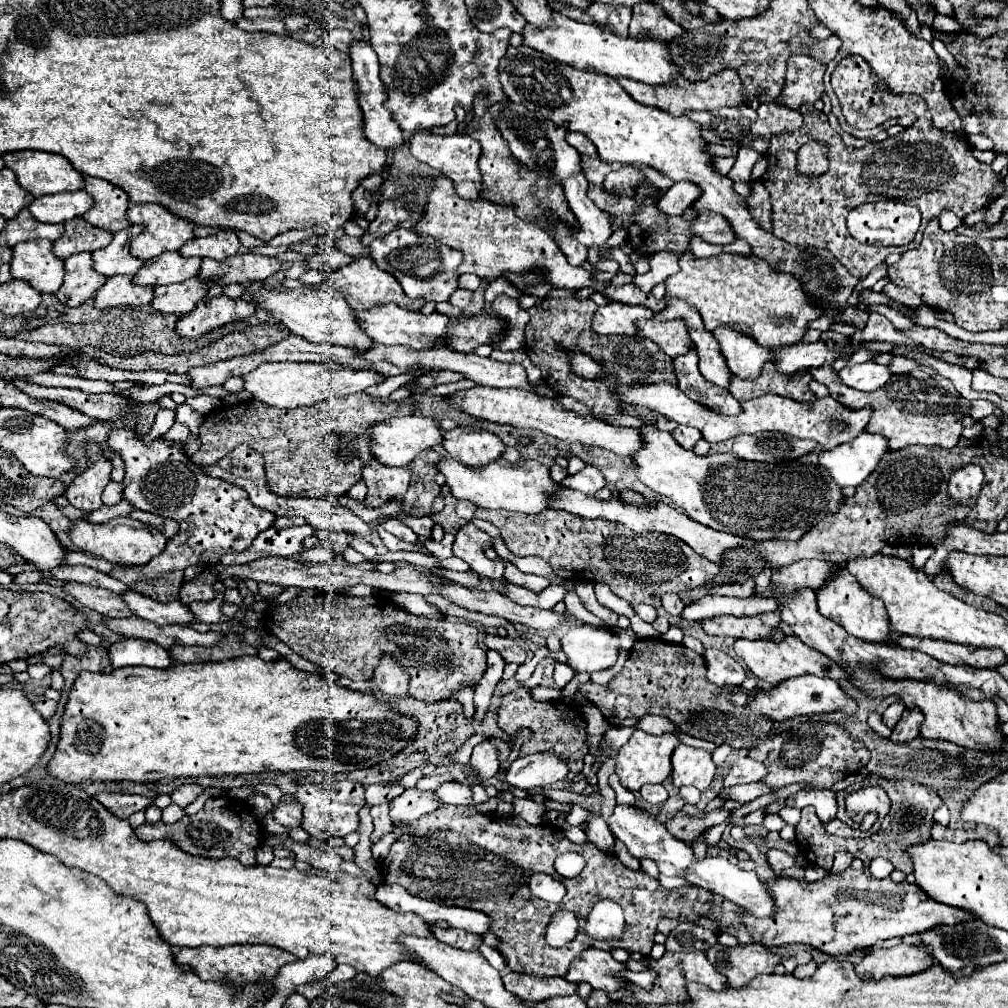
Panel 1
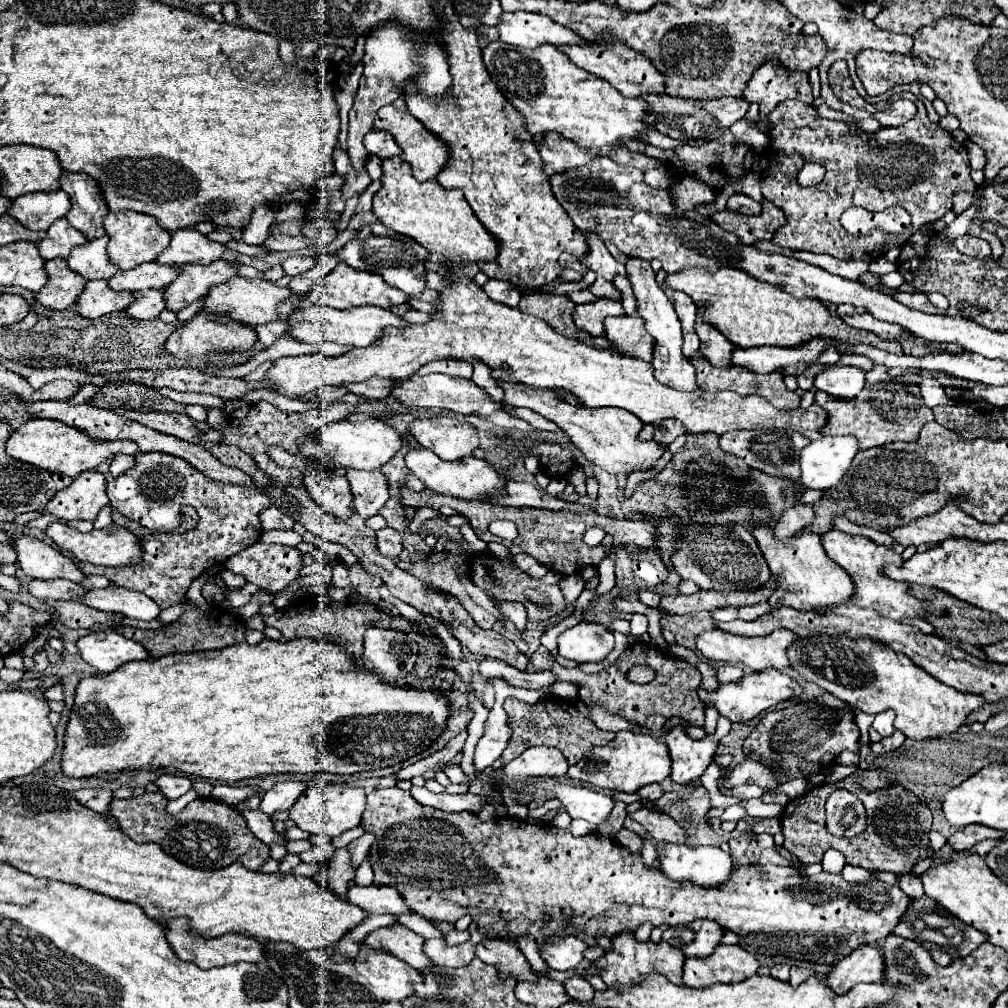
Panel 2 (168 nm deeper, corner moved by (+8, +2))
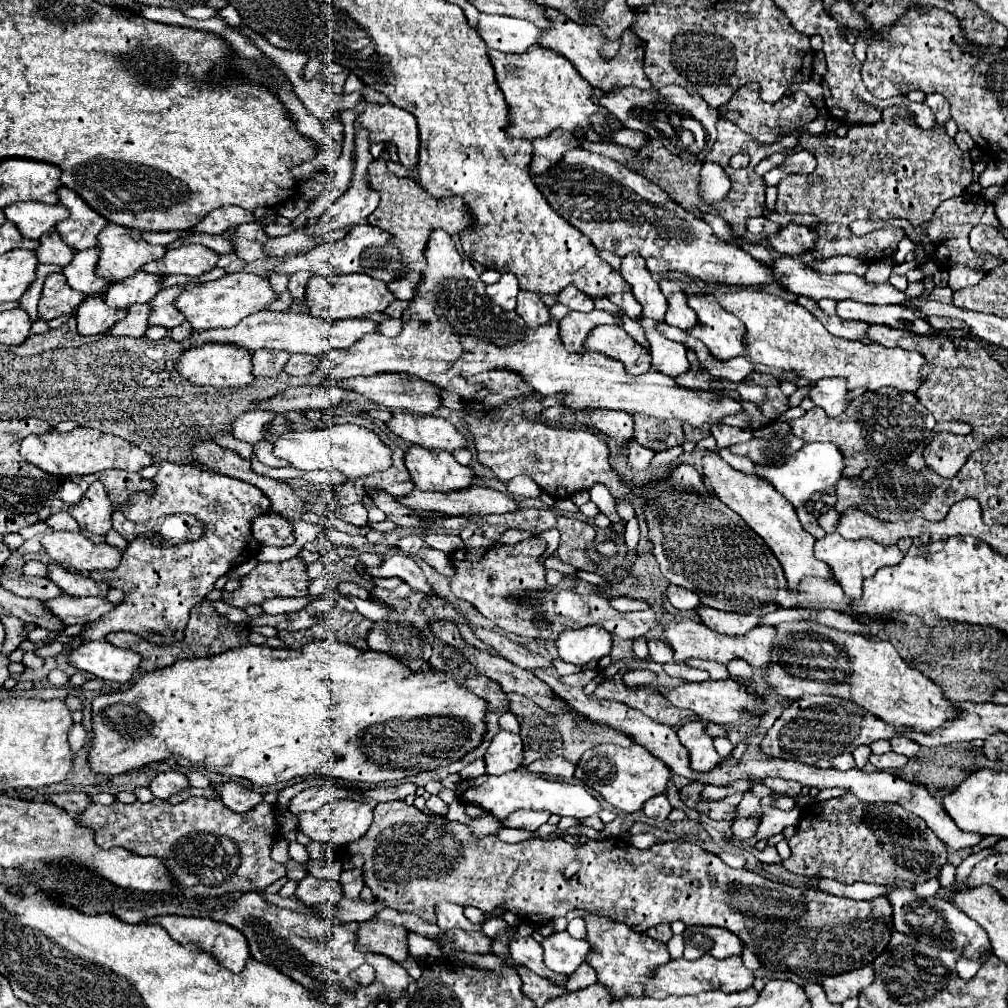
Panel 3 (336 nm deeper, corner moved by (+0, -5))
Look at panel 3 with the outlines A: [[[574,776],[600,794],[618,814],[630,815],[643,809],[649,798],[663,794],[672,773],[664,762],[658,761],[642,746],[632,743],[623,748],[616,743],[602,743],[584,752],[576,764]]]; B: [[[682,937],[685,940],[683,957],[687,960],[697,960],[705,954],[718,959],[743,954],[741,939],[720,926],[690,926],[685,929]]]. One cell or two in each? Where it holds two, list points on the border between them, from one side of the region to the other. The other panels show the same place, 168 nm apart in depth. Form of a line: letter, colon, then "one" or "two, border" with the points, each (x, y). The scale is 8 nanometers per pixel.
A: one
B: one

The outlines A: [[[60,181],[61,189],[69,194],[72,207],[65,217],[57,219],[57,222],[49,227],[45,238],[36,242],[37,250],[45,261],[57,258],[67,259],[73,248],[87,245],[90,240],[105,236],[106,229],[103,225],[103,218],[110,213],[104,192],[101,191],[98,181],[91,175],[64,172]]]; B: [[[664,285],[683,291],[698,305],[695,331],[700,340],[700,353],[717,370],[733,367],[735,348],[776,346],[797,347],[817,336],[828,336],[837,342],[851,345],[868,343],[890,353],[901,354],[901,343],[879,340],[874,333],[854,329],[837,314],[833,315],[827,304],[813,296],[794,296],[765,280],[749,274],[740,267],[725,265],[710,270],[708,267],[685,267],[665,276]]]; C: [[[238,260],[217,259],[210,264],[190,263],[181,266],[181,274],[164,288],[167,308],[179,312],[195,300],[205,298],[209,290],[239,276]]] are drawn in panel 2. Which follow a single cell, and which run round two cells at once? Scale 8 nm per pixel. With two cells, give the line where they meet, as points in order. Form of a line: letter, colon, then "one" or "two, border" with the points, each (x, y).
A: two, border (65, 217), (70, 224), (89, 240)
B: two, border (698, 306), (701, 307), (701, 318), (714, 326), (736, 347)
C: one

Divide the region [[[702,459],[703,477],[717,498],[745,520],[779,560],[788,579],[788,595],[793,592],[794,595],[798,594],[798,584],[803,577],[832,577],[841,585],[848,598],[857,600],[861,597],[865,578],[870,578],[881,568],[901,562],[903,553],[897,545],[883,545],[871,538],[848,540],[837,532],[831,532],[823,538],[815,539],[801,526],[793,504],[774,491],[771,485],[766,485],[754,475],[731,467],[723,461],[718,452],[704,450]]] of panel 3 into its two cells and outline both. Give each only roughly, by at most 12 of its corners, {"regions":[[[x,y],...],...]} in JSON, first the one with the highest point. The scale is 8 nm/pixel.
{"regions":[[[704,450],[717,498],[763,538],[788,595],[803,577],[832,577],[814,557],[791,502]],[[837,532],[815,540],[814,557],[852,600],[865,578],[894,566],[897,545]]]}

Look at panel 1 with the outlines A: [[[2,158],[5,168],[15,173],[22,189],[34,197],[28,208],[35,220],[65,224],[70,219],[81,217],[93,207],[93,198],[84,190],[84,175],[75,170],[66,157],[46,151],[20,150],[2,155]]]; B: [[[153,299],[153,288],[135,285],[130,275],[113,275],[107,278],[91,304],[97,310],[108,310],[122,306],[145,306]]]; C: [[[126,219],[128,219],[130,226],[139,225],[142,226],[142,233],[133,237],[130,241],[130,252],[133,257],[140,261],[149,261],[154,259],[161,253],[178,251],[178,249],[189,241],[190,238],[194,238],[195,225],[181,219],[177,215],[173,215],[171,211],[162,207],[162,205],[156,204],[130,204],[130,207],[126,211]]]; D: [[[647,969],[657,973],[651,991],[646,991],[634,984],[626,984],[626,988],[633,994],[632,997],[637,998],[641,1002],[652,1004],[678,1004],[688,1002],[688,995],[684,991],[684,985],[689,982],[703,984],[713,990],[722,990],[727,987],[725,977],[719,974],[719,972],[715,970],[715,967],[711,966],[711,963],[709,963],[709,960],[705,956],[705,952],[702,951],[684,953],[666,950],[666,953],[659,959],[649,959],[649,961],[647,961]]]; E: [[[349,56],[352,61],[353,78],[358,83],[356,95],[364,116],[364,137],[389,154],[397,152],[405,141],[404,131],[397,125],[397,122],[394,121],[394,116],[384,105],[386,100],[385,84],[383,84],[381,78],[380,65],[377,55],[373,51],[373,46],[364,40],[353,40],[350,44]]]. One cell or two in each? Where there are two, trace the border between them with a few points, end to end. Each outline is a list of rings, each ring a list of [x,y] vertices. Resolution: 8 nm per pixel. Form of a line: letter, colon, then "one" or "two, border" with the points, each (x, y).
A: two, border (83, 190), (50, 193), (34, 198)
B: one
C: one
D: one
E: one

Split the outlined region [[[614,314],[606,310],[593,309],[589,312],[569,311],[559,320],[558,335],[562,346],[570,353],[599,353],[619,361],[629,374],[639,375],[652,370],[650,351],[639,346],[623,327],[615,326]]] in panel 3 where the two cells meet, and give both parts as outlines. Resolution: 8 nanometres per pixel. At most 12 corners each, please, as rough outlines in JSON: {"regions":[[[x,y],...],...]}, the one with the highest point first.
{"regions":[[[569,311],[558,335],[568,352],[582,353],[593,328],[614,324],[614,314]],[[623,327],[593,328],[582,353],[619,361],[629,374],[652,370],[650,351]]]}

